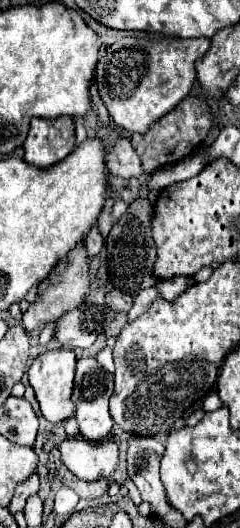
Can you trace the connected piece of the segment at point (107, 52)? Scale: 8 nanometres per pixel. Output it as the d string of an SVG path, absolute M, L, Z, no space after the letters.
M121 38L101 50L95 70L99 96L107 106L113 122L127 130L145 134L153 122L171 112L195 84L195 60L201 58L211 40L207 38Z

